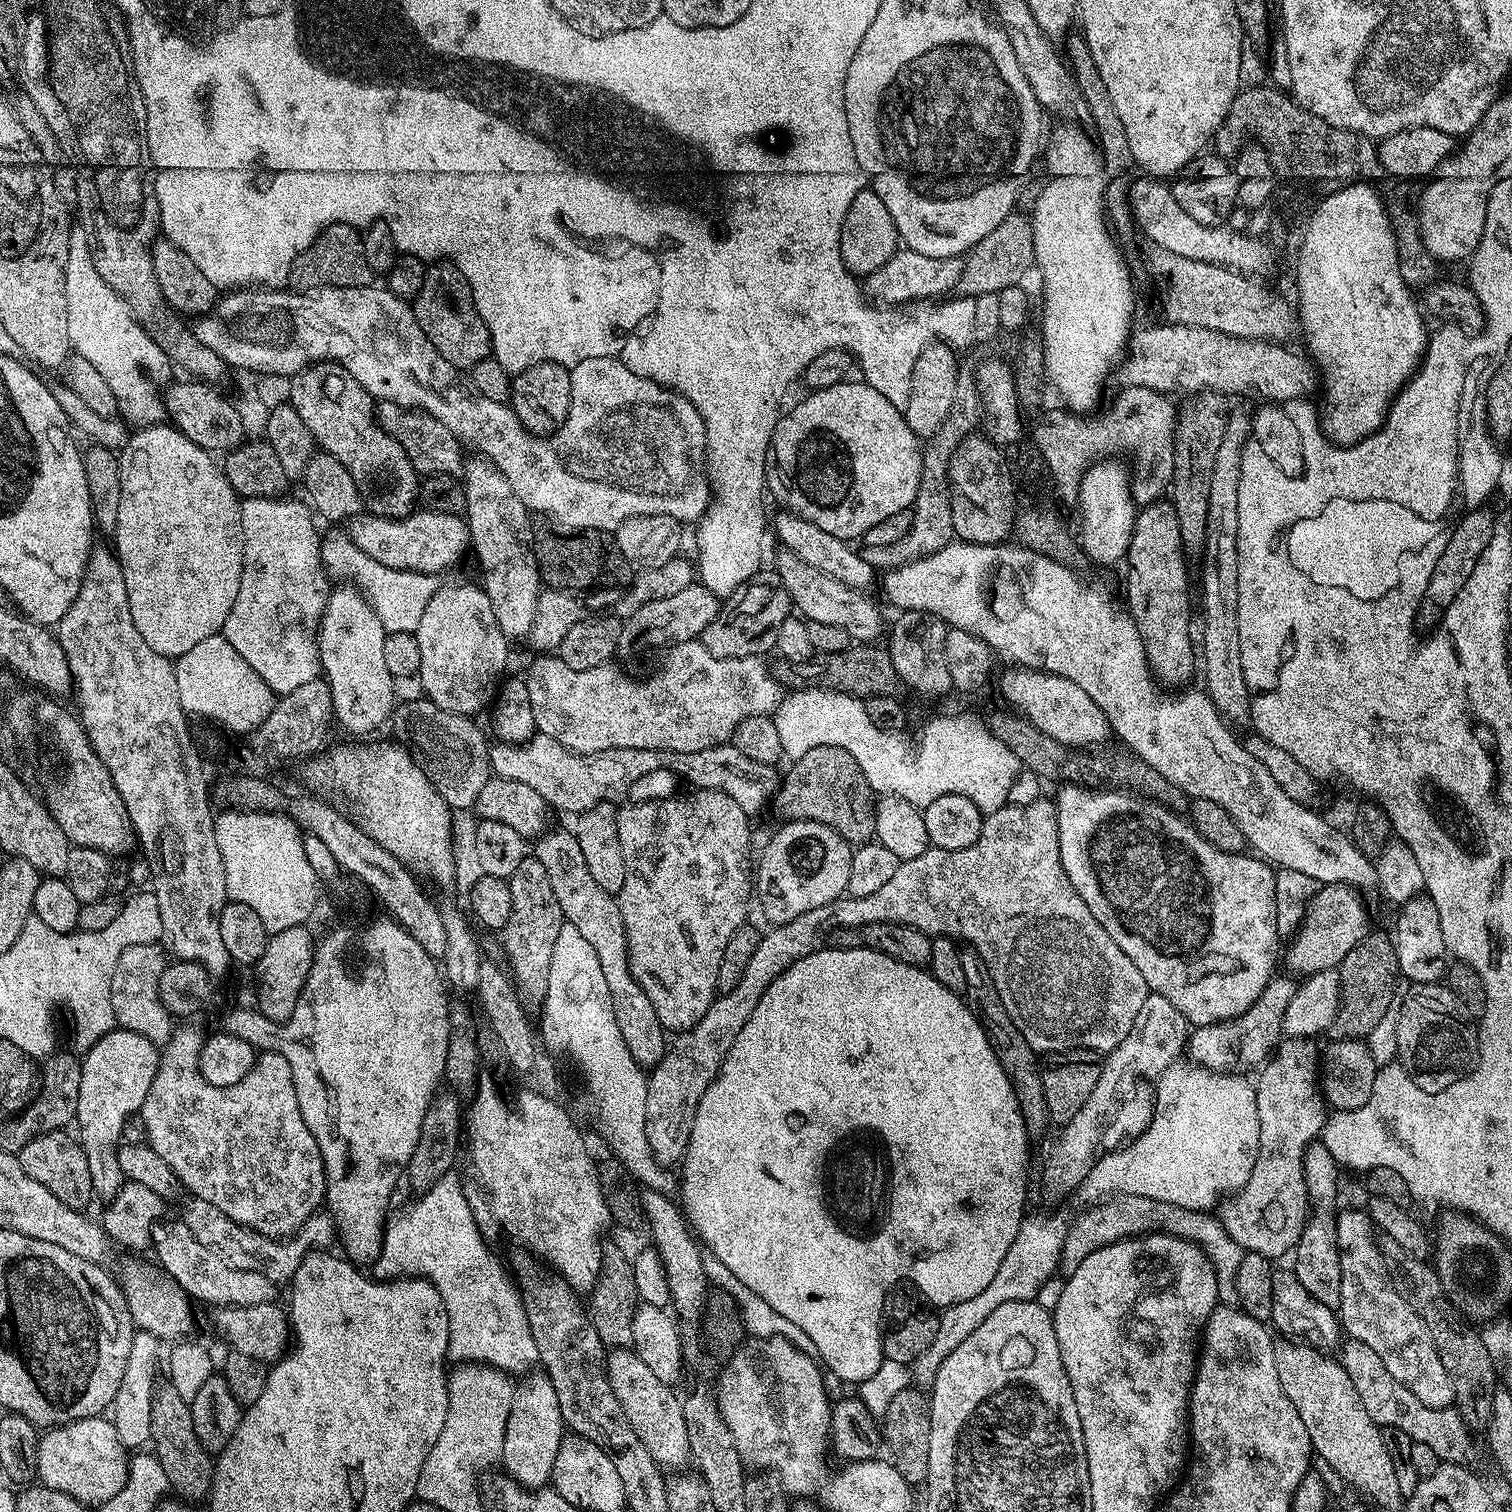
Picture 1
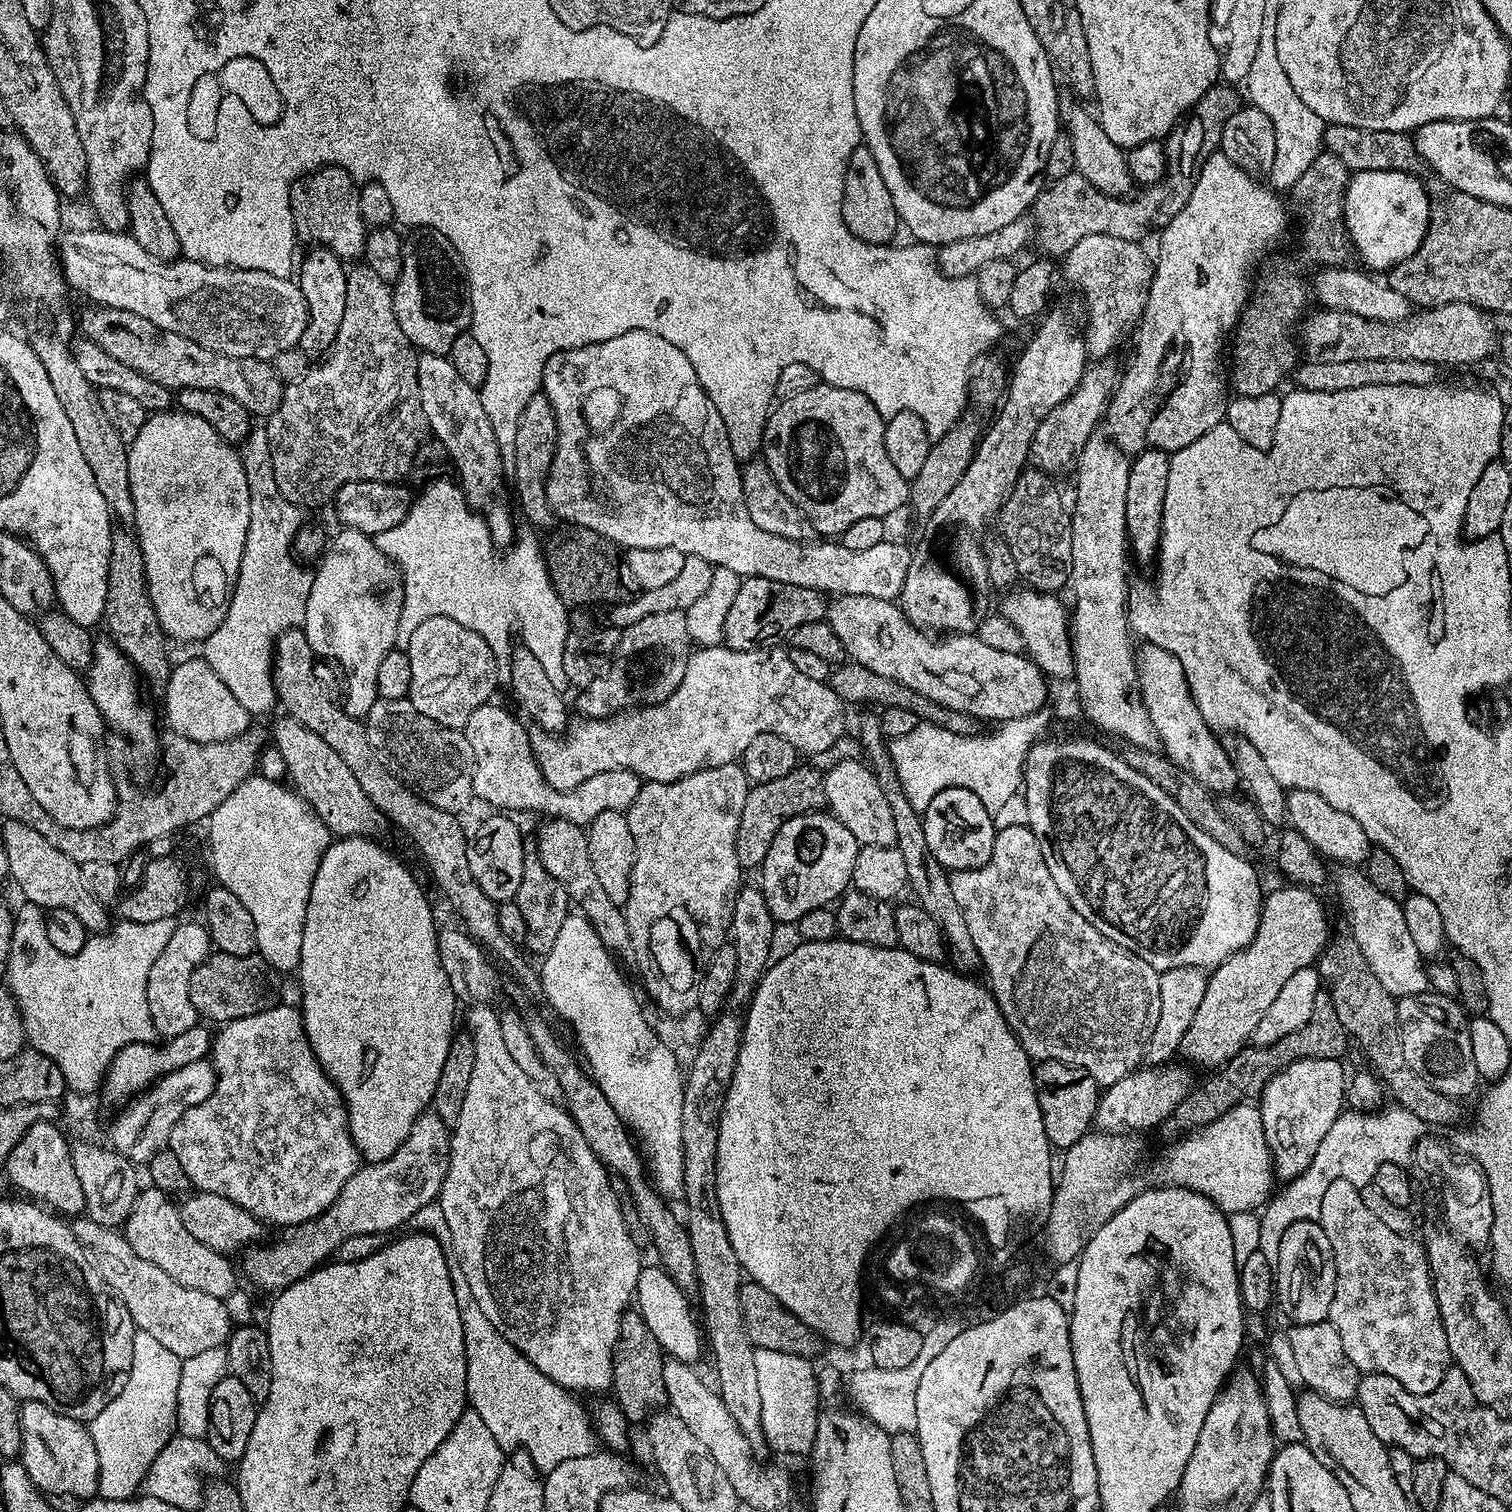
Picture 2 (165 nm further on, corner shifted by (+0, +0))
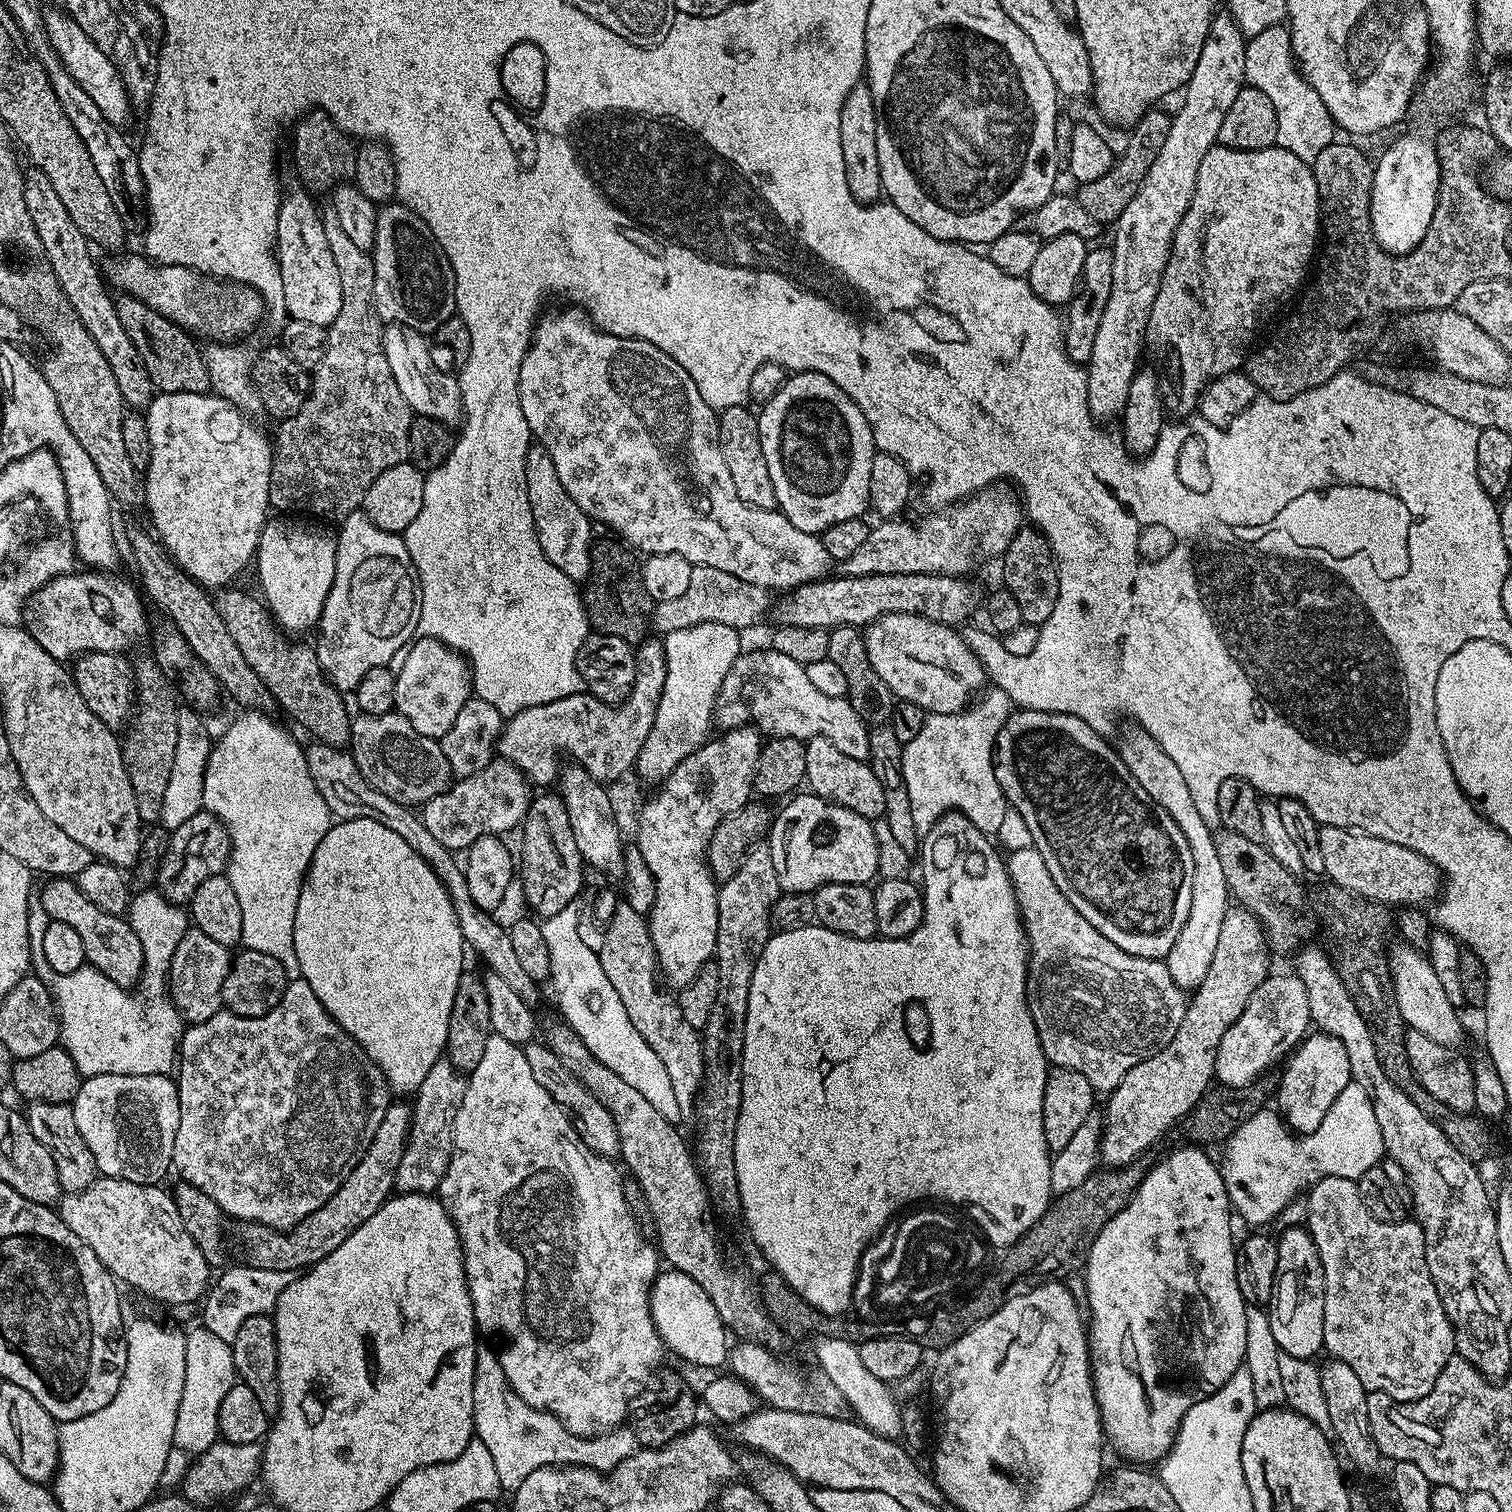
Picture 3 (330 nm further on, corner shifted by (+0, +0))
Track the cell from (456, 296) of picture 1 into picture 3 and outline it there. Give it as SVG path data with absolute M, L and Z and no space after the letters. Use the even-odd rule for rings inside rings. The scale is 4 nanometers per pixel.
M399 202L383 205L376 213L376 237L370 255L374 266L374 306L381 321L432 334L442 322L457 315L452 267L430 226L417 212Z

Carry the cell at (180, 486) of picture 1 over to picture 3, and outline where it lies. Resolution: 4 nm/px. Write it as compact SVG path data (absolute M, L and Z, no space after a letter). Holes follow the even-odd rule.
M165 392L153 395L151 404L146 409L148 418L148 429L150 430L150 466L143 477L144 504L148 512L152 515L151 527L161 544L168 549L168 555L179 564L184 573L196 581L203 584L205 589L219 590L231 585L232 580L244 567L253 563L256 547L260 541L260 535L264 529L264 521L269 519L270 505L268 495L270 494L270 474L272 473L272 450L273 441L264 437L264 432L259 428L259 423L253 422L243 412L238 411L231 402L223 400L221 396L199 392L190 394L189 392L179 392L178 394L166 394Z

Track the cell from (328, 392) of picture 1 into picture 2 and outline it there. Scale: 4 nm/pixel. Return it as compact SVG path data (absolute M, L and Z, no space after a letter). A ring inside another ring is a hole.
M316 246L311 251L313 252L298 264L298 283L308 307L308 325L298 346L310 358L320 358L334 346L334 338L338 338L338 326L342 326L342 314L346 314L348 274L345 261L335 256L330 249Z

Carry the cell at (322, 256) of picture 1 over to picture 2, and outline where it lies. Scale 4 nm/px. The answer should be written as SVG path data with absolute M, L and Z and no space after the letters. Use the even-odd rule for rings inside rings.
M335 166L317 168L295 180L290 190L290 210L301 245L323 246L345 262L363 257L368 232L362 218L360 188L346 170Z

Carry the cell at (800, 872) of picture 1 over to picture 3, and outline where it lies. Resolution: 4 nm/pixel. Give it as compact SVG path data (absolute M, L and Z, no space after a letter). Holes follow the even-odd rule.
M796 794L787 801L788 804L781 812L775 813L770 831L767 833L766 842L770 846L770 854L774 858L774 870L778 870L778 882L784 892L815 892L817 888L826 886L827 884L867 884L871 885L878 876L878 848L874 838L874 830L872 829L873 821L866 819L862 814L854 814L854 810L846 810L846 806L838 806L832 804L829 800L823 800L821 796L815 794L807 794L808 796L800 796Z

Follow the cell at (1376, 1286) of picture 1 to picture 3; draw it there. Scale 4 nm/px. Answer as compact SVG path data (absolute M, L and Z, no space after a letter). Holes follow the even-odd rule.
M1327 1176L1319 1180L1307 1189L1306 1197L1306 1227L1308 1233L1312 1235L1314 1246L1318 1250L1318 1258L1322 1262L1322 1274L1324 1275L1324 1347L1325 1353L1333 1360L1341 1360L1342 1363L1350 1366L1350 1370L1358 1374L1359 1381L1362 1382L1368 1392L1381 1392L1390 1394L1392 1400L1405 1401L1417 1400L1430 1390L1434 1390L1434 1382L1438 1382L1438 1374L1450 1362L1450 1358L1457 1355L1456 1332L1452 1329L1450 1318L1442 1306L1442 1298L1438 1298L1438 1290L1434 1286L1434 1278L1430 1278L1430 1266L1426 1266L1426 1242L1420 1229L1420 1225L1415 1219L1405 1218L1402 1222L1391 1224L1382 1222L1362 1206L1362 1194L1358 1194L1358 1186L1354 1180L1346 1178L1334 1178Z

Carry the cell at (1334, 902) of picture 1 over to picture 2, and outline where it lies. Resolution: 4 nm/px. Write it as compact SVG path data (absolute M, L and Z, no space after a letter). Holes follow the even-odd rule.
M1283 886L1265 895L1260 907L1260 922L1254 938L1245 948L1238 950L1226 962L1213 969L1208 976L1206 994L1202 994L1202 1002L1198 1005L1198 1014L1194 1014L1194 1022L1190 1022L1190 1030L1180 1043L1179 1055L1193 1065L1201 1064L1207 1070L1215 1070L1233 1060L1251 1041L1258 1022L1262 1022L1262 1014L1278 998L1278 990L1286 986L1294 974L1303 968L1311 968L1319 961L1320 955L1330 943L1328 936L1328 912L1311 888Z

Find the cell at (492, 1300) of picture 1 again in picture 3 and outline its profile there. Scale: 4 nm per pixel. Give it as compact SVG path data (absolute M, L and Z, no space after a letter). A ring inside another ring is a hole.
M480 1346L476 1350L476 1365L474 1366L474 1426L476 1431L474 1436L475 1439L486 1442L486 1450L490 1450L490 1454L494 1457L494 1466L498 1470L498 1482L501 1489L515 1490L522 1485L523 1479L528 1474L552 1465L576 1465L593 1468L600 1473L608 1473L623 1459L635 1454L638 1445L631 1427L610 1428L607 1432L601 1432L599 1436L575 1436L566 1430L566 1426L557 1416L552 1416L549 1412L543 1412L540 1408L524 1402L510 1386L500 1365L499 1355L491 1347L489 1348Z

